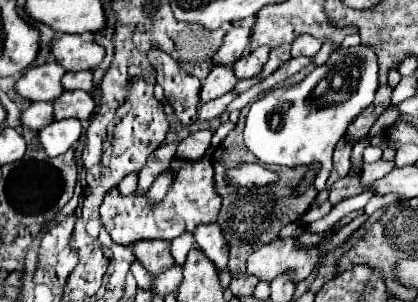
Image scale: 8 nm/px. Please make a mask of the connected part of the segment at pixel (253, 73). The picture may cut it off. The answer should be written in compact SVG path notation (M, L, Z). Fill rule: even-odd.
M259 47L253 53L249 53L247 57L241 57L235 65L233 65L233 73L237 79L251 79L257 77L265 65L269 57L269 47Z

